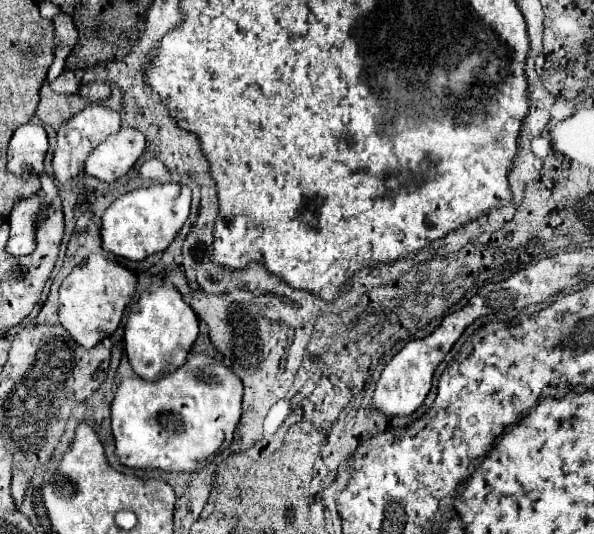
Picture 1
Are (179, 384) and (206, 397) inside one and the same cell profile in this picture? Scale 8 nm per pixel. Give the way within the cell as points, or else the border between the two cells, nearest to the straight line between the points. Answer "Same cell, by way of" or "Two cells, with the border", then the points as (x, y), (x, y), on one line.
Same cell, by way of (197, 390)

